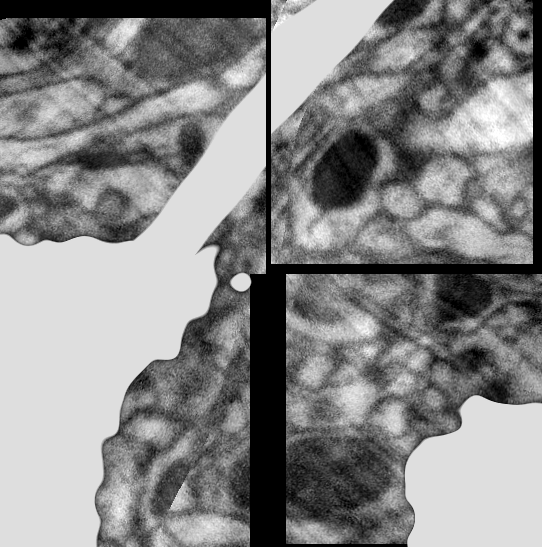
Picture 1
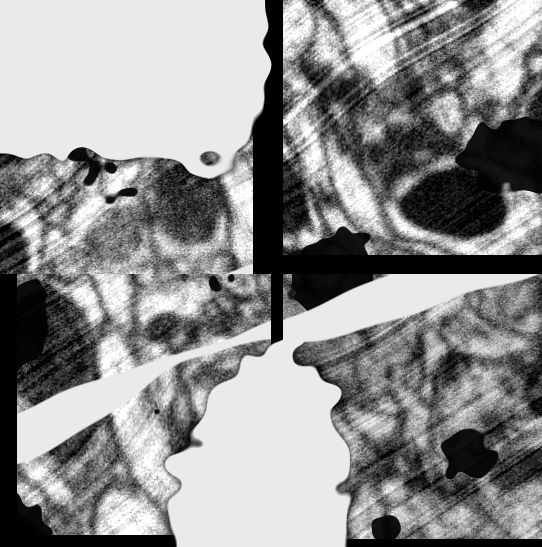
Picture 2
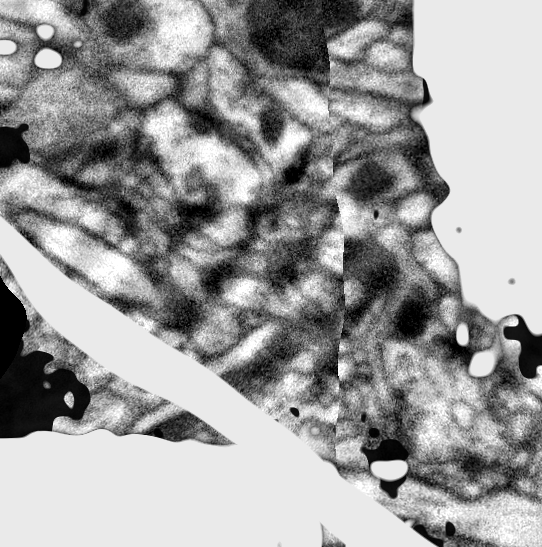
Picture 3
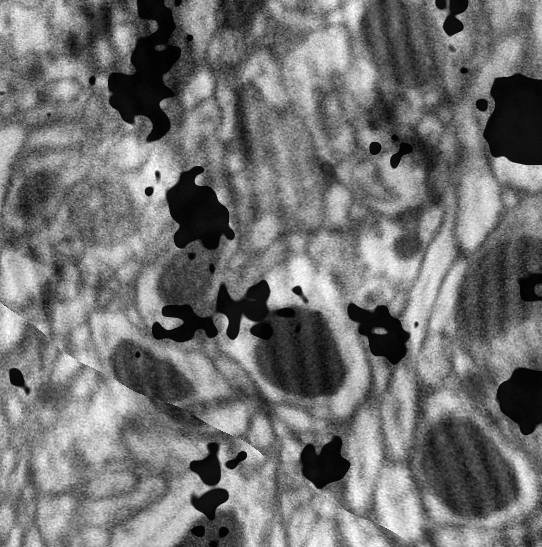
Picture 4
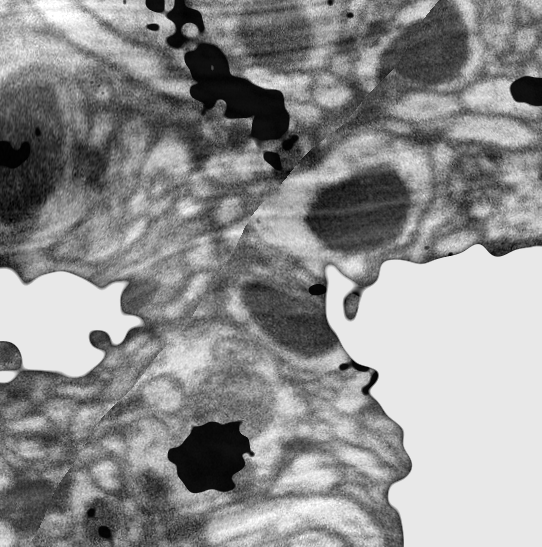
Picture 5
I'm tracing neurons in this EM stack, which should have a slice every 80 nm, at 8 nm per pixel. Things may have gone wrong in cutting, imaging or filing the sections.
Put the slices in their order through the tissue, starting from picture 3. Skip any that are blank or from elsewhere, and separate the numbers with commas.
3, 1, 2, 4, 5

